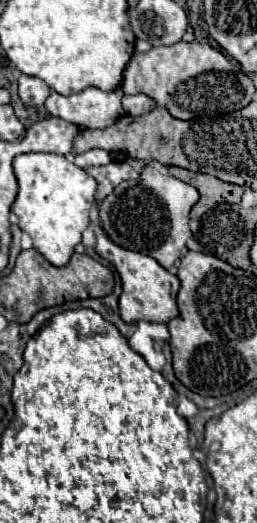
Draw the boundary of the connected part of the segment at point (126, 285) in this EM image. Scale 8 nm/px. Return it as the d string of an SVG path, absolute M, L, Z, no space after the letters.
M102 229L96 231L96 253L112 263L116 271L120 273L122 279L122 295L120 295L120 317L126 323L138 323L138 321L150 321L150 323L168 323L170 319L178 317L178 305L176 305L176 296L180 288L178 277L170 271L164 269L156 259L150 255L134 253L128 249L122 249L114 245Z

